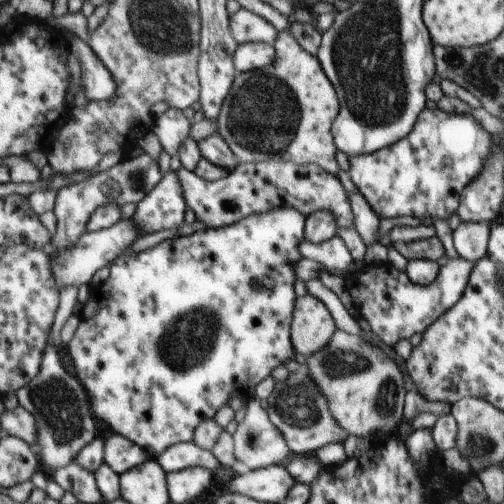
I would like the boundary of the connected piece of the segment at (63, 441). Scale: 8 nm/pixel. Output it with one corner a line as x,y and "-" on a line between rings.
53,342
48,345
41,363
41,372
26,387
15,392
19,405
29,410
37,420
36,447
46,468
66,467
96,436
96,422
82,384
70,376
58,358

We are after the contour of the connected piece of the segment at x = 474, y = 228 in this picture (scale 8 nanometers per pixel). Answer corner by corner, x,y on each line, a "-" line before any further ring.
464,222
453,230
453,244
457,253
471,263
486,256
490,236
490,224

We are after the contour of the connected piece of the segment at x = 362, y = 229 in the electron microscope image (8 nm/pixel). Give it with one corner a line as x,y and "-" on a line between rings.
357,189
349,194
351,207
355,216
355,228
362,237
366,247
375,240
380,226
379,216
372,210
366,197

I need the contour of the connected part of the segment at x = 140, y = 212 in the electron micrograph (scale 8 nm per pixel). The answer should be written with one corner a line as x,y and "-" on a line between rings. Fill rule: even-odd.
170,170
136,205
131,221
140,235
177,229
184,222
186,207
177,174

